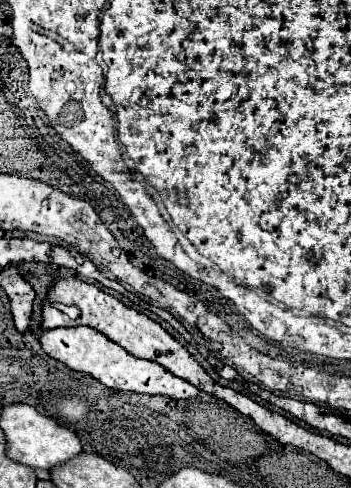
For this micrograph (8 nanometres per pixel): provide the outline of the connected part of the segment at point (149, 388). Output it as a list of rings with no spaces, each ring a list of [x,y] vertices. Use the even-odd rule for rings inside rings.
[[[74,326],[74,328],[54,328],[46,330],[40,338],[42,348],[48,356],[64,362],[68,368],[90,374],[92,378],[100,380],[104,386],[124,392],[136,392],[136,394],[150,394],[150,396],[166,396],[170,400],[188,400],[196,398],[200,392],[186,380],[170,374],[164,366],[152,360],[140,360],[128,354],[122,346],[106,338],[94,328],[86,326]]]

